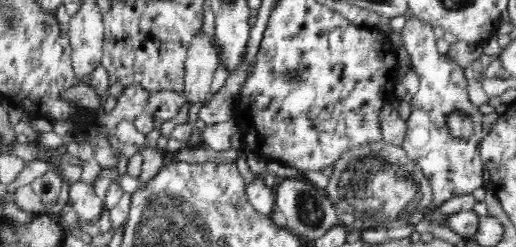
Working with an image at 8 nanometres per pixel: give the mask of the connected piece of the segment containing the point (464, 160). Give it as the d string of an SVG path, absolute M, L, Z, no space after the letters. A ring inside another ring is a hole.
M410 19L401 30L403 47L410 56L412 68L419 75L419 88L410 102L411 114L406 121L402 147L407 156L413 159L432 188L433 209L438 209L450 198L471 194L474 189L483 187L484 166L481 163L479 145L484 136L493 128L500 115L496 112L487 116L480 113L468 96L464 68L451 57L440 54L436 48L436 37L430 23ZM461 112L470 116L475 133L467 139L456 138L450 134L446 115Z

